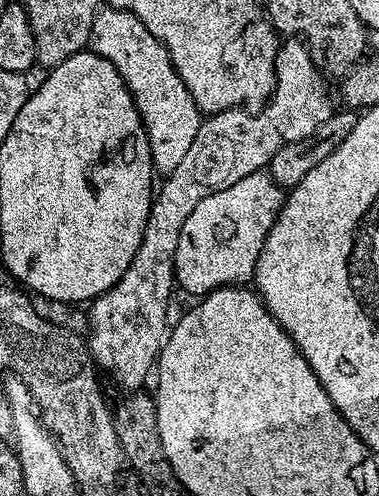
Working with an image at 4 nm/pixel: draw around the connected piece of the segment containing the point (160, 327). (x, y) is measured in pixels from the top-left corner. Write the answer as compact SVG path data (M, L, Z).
M294 37L287 38L279 46L274 66L274 90L264 106L255 110L258 111L255 115L250 109L229 107L227 111L209 116L200 125L196 141L192 141L180 165L161 180L132 265L128 265L124 277L120 277L112 289L98 296L88 307L88 350L97 370L103 376L106 374L116 386L123 387L126 393L137 392L149 375L151 378L166 341L166 314L170 311L170 294L176 291L176 245L180 245L180 229L184 229L188 213L192 213L204 197L212 197L212 193L220 193L220 189L228 189L228 185L236 185L236 181L244 181L244 177L269 168L272 157L276 157L276 152L284 149L286 143L307 139L316 133L321 123L331 119L336 106L325 81L305 43Z

